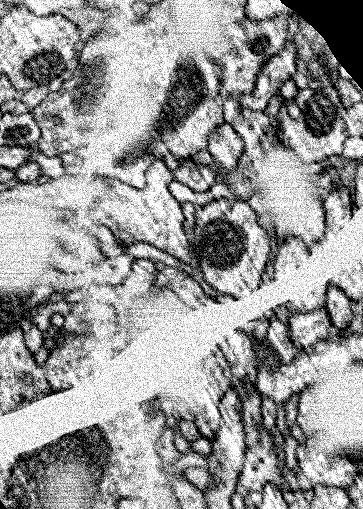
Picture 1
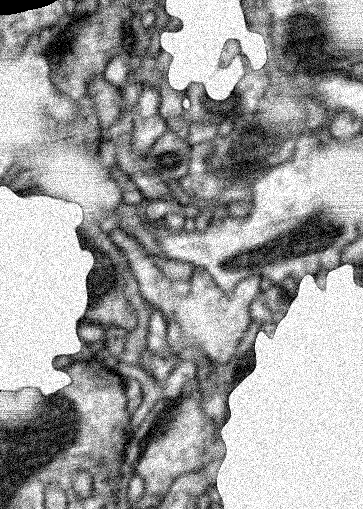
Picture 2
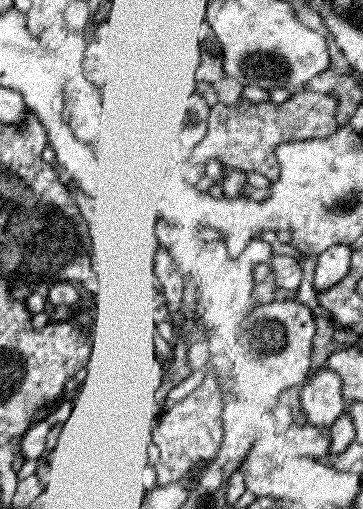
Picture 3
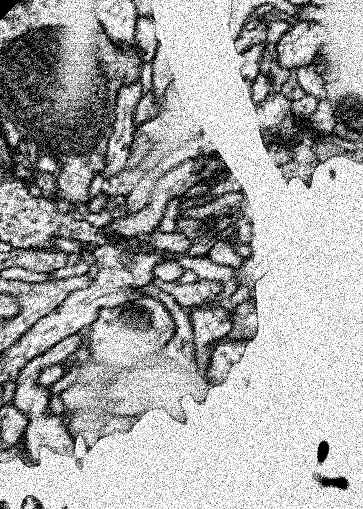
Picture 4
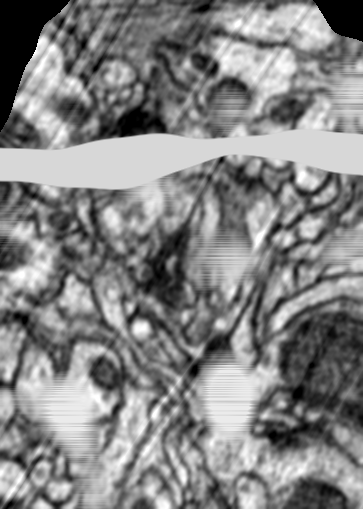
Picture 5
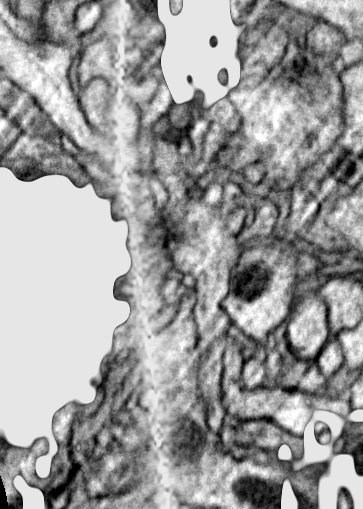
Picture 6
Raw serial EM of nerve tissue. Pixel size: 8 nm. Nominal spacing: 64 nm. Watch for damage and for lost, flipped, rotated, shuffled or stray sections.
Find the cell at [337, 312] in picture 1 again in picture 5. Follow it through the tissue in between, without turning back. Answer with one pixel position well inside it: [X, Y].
[2, 407]

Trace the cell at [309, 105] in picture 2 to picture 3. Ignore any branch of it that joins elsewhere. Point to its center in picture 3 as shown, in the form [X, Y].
[350, 95]

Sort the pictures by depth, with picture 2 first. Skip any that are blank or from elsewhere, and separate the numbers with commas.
2, 1, 3, 6, 4, 5

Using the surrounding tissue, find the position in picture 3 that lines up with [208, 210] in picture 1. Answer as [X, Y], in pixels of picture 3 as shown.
[276, 299]

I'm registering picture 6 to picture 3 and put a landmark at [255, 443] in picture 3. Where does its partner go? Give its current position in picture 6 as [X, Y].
[227, 369]

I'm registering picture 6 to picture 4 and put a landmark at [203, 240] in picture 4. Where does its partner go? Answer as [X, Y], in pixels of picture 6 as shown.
[227, 180]

